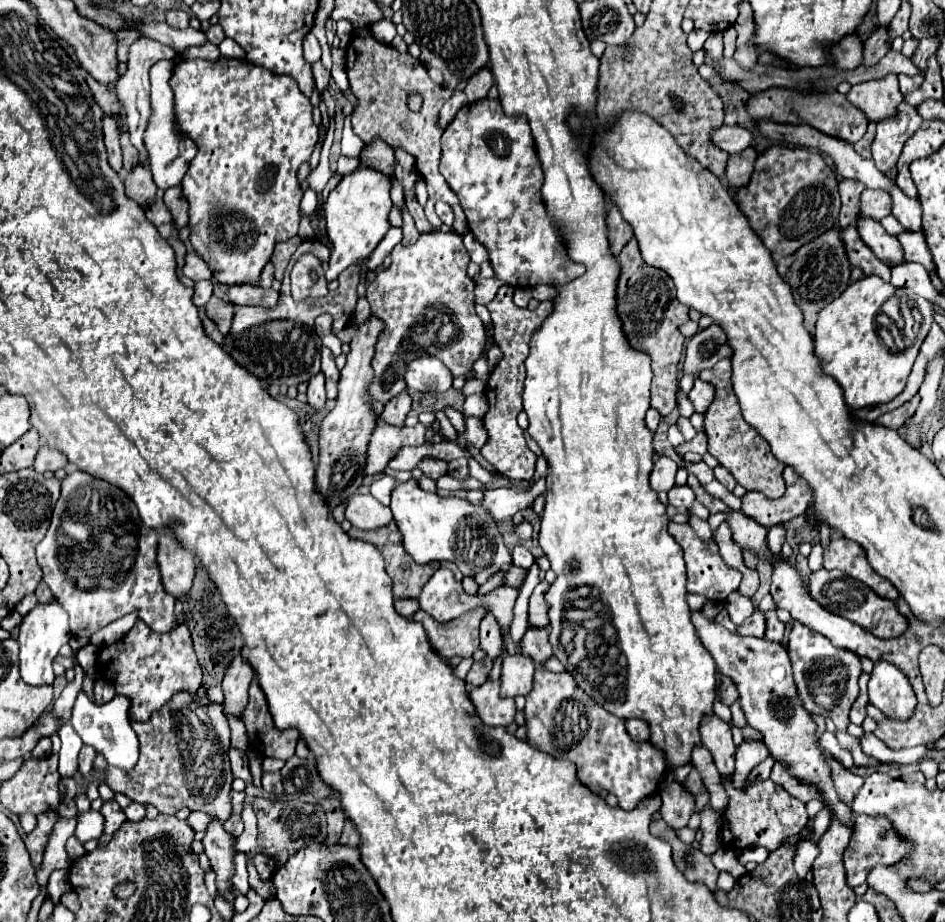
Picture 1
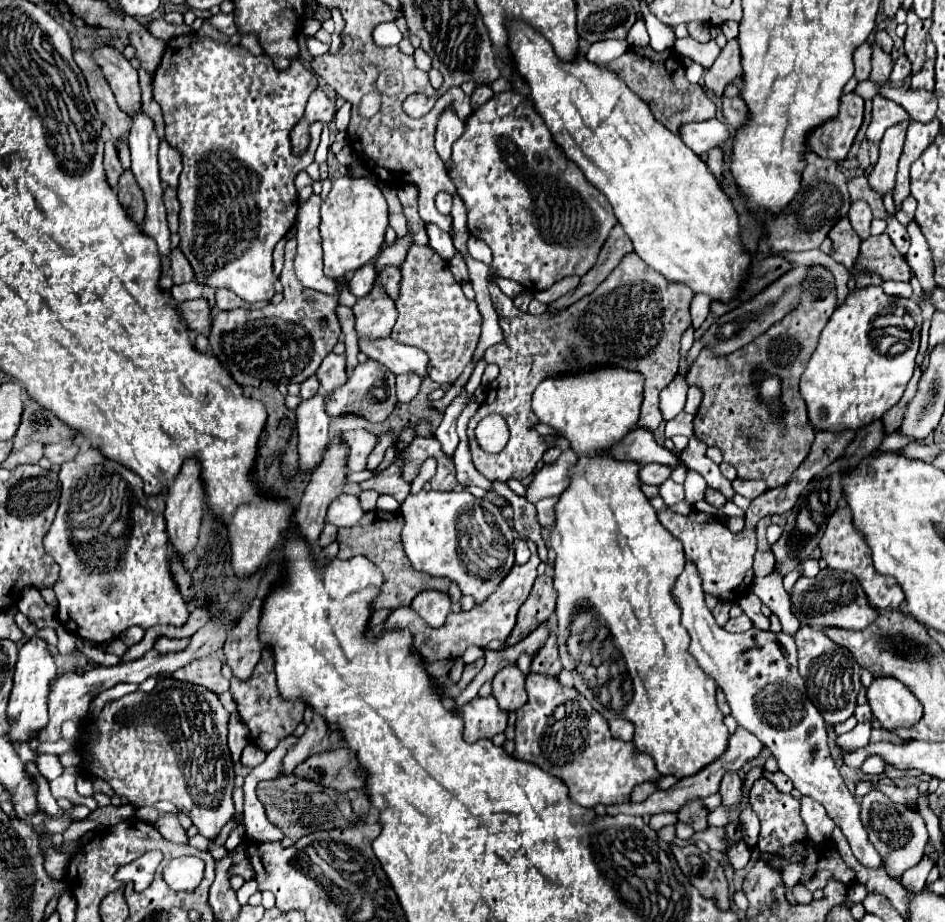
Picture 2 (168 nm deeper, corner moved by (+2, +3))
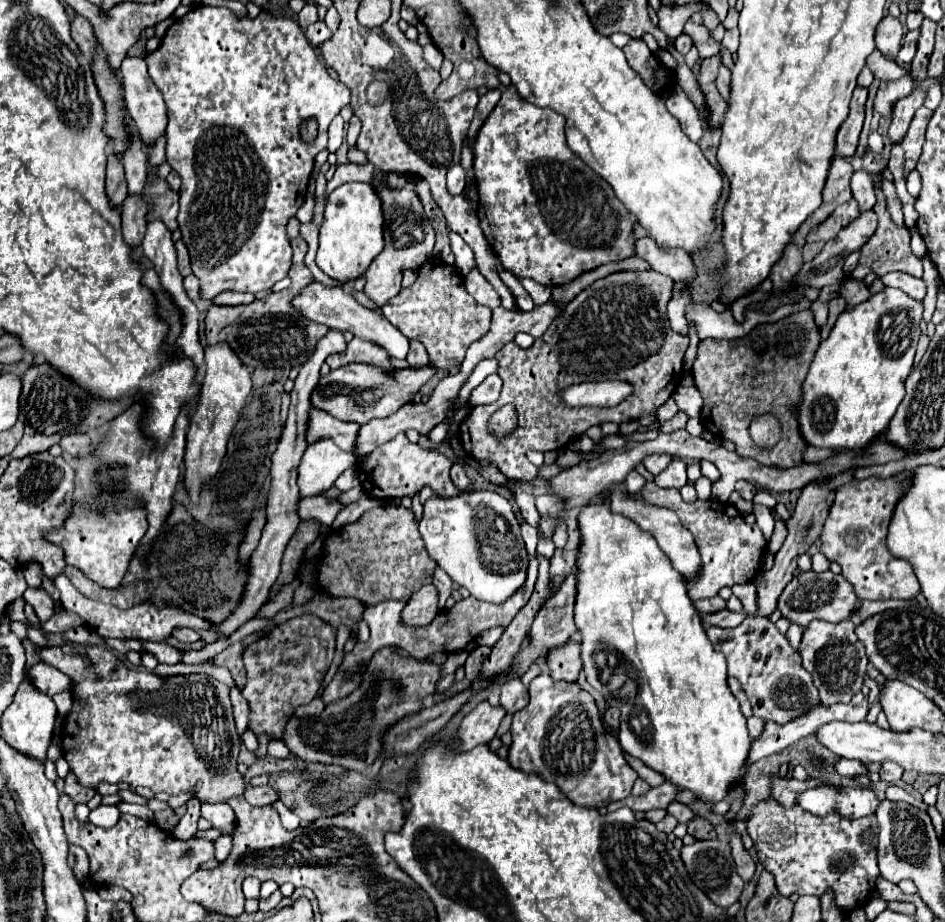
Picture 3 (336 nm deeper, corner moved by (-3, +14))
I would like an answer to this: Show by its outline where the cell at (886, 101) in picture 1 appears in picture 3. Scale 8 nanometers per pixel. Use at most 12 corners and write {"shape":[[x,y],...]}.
{"shape":[[884,16],[876,28],[876,48],[896,58],[902,42],[898,18]]}

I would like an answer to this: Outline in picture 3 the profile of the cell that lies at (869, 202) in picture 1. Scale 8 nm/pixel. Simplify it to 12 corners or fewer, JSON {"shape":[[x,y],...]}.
{"shape":[[922,90],[896,102],[888,138],[898,144],[914,112],[924,102]]}

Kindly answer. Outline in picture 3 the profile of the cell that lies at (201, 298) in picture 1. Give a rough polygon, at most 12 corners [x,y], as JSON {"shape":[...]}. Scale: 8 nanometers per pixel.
{"shape":[[194,274],[184,278],[184,290],[192,300],[200,296],[200,280]]}

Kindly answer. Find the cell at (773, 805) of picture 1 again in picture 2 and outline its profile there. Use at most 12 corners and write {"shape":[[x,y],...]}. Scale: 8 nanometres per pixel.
{"shape":[[765,777],[751,787],[761,819],[759,851],[775,853],[807,835],[799,799]]}

